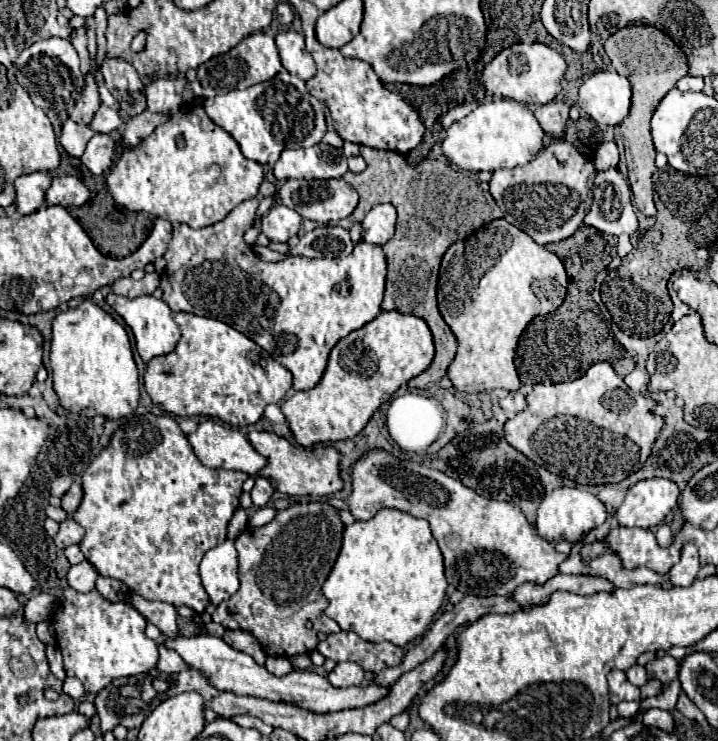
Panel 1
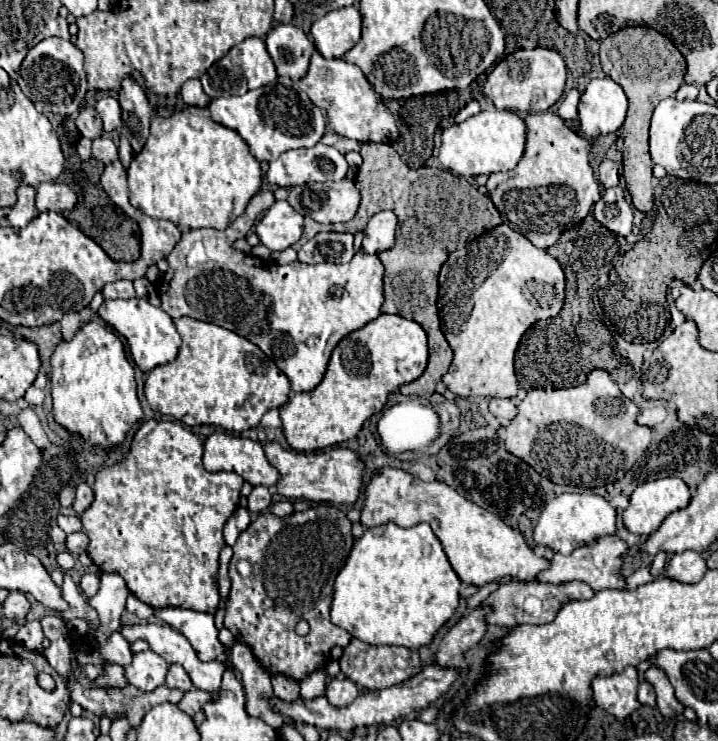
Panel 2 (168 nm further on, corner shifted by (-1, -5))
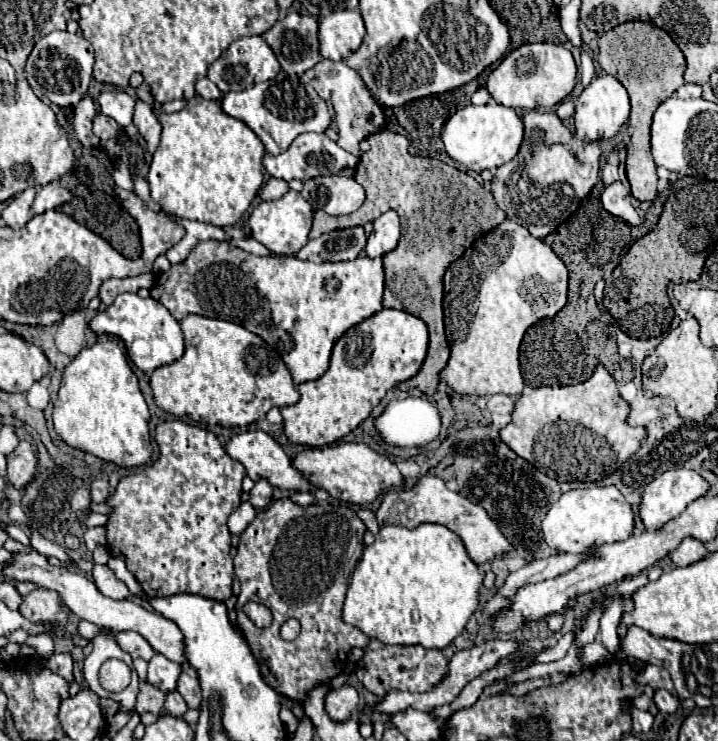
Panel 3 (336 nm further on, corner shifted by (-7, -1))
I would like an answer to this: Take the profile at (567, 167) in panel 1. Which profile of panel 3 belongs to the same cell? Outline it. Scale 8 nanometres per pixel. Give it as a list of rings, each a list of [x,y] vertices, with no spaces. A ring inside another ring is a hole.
[[[531,110],[523,116],[523,126],[525,136],[521,148],[511,162],[497,168],[491,180],[491,192],[507,218],[525,226],[531,236],[545,238],[563,224],[593,190],[599,174],[601,148],[597,142],[575,140],[555,112]]]

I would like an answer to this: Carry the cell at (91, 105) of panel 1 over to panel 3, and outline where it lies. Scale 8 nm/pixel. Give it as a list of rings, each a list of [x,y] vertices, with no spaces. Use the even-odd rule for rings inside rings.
[[[97,114],[95,120],[93,120],[93,132],[95,132],[95,136],[99,136],[101,140],[111,140],[111,138],[117,136],[119,124],[117,124],[115,120],[111,120],[109,116]]]

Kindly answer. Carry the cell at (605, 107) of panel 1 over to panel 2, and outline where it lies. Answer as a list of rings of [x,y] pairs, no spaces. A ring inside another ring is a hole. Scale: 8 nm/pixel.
[[[609,76],[591,80],[579,100],[579,122],[585,136],[611,134],[621,128],[627,114],[627,96]]]

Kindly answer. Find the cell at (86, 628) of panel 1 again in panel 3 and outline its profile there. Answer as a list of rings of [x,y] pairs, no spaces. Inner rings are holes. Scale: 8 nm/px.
[[[155,654],[149,660],[149,672],[147,672],[147,682],[157,686],[161,692],[173,692],[177,688],[177,680],[181,674],[181,666],[167,660],[161,654]]]

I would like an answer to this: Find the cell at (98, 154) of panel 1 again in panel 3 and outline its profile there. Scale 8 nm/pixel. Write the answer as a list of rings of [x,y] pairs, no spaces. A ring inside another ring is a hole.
[[[85,96],[77,108],[75,108],[75,118],[73,118],[73,128],[75,128],[75,136],[79,138],[79,142],[83,146],[97,146],[99,138],[93,134],[91,124],[95,118],[95,104],[91,96]]]

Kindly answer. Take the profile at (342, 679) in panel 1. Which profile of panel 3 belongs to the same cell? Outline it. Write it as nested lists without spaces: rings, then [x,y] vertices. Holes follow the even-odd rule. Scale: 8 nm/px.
[[[353,686],[331,690],[325,698],[325,710],[333,722],[345,722],[359,706],[359,696]]]

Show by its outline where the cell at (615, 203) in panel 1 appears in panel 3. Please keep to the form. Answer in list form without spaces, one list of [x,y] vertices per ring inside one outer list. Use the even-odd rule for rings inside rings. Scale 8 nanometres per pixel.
[[[613,182],[611,186],[607,186],[603,190],[603,194],[601,194],[601,204],[603,204],[603,208],[609,214],[629,222],[631,226],[639,226],[641,224],[639,214],[637,214],[637,210],[631,204],[631,192],[629,192],[629,188],[623,182]]]

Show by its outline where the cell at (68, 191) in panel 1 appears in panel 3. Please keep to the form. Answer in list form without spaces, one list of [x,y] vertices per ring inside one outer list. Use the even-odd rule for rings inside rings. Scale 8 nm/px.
[[[53,180],[51,184],[37,188],[37,194],[35,194],[31,208],[35,214],[43,214],[43,212],[53,210],[53,208],[57,208],[69,200],[71,200],[71,192],[67,188],[63,188],[59,180]]]

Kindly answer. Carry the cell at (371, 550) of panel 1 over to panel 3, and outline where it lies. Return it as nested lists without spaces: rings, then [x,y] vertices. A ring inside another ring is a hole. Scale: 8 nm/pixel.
[[[421,524],[415,530],[403,526],[383,526],[375,536],[375,542],[365,548],[347,590],[343,620],[357,626],[369,638],[377,638],[383,644],[401,644],[443,650],[459,636],[479,606],[479,590],[483,586],[483,572],[467,556],[463,540],[447,526]]]

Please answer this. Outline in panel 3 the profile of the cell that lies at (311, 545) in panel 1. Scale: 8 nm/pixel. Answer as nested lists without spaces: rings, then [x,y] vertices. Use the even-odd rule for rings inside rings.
[[[279,498],[271,502],[265,510],[259,510],[255,520],[243,530],[237,554],[233,558],[235,562],[235,576],[241,584],[241,594],[237,598],[237,622],[239,628],[255,654],[257,662],[261,664],[261,676],[263,680],[281,696],[303,702],[313,688],[319,684],[331,682],[337,674],[341,674],[347,666],[347,654],[355,646],[367,646],[369,638],[355,626],[345,624],[341,620],[341,610],[345,602],[347,584],[351,582],[351,572],[355,570],[357,562],[363,556],[363,534],[367,532],[365,524],[359,520],[359,516],[345,504],[333,506],[333,504],[311,504],[311,506],[299,506],[291,502],[289,498]],[[245,602],[261,602],[269,606],[273,612],[273,624],[269,628],[257,628],[249,616],[243,612]],[[295,616],[301,624],[301,632],[293,642],[287,642],[279,636],[279,628],[285,620]]]

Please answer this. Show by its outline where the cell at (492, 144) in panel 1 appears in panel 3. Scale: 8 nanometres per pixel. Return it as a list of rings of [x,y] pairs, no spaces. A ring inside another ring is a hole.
[[[495,100],[487,102],[485,106],[469,104],[457,110],[447,120],[441,138],[445,144],[445,152],[453,160],[465,164],[473,172],[483,172],[483,170],[493,172],[497,166],[509,162],[517,154],[519,144],[523,140],[523,122],[513,108],[501,106]]]

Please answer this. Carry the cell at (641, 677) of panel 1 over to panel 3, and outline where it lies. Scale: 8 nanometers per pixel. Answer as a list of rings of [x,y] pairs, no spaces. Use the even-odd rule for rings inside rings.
[[[657,690],[653,700],[655,700],[657,708],[659,708],[661,712],[667,712],[667,714],[673,714],[673,712],[681,706],[679,698],[677,698],[677,696],[673,696],[673,694],[671,694],[671,692],[667,692],[667,690]]]

